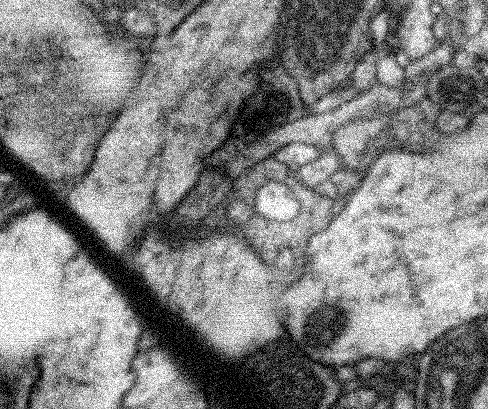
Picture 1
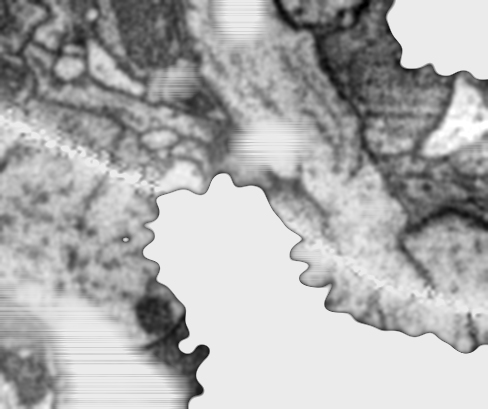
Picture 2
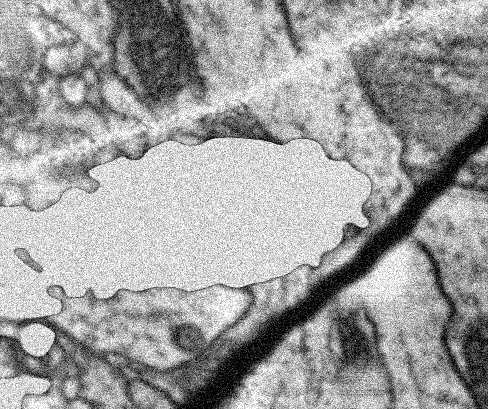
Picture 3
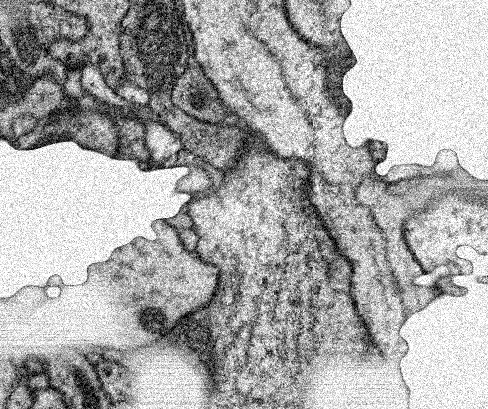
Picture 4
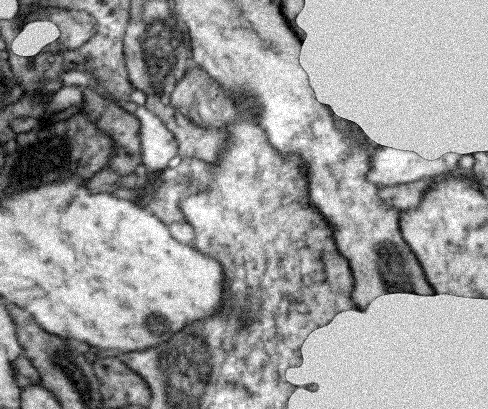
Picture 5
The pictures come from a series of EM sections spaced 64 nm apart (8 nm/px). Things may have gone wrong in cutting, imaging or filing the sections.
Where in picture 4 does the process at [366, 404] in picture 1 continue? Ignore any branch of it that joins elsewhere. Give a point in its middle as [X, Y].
[121, 385]

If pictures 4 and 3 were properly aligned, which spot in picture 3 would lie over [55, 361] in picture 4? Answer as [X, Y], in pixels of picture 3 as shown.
[80, 370]

